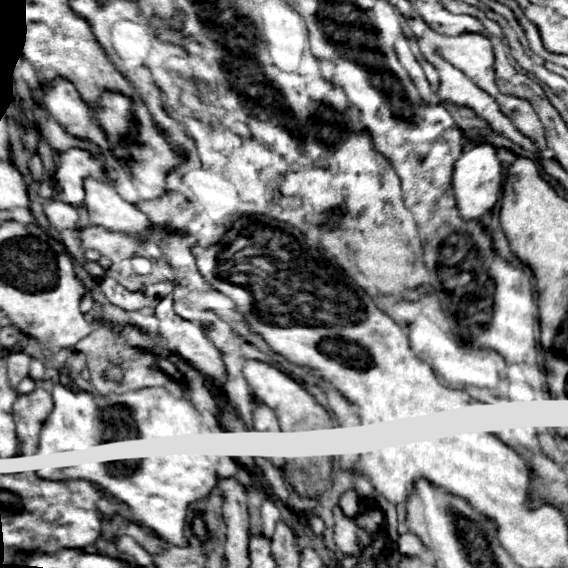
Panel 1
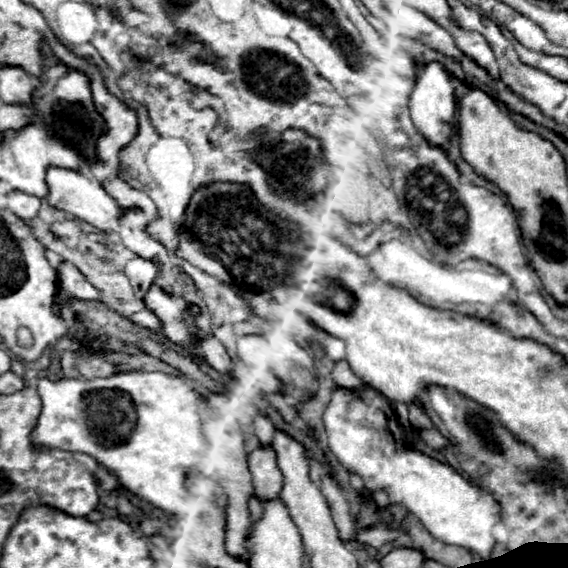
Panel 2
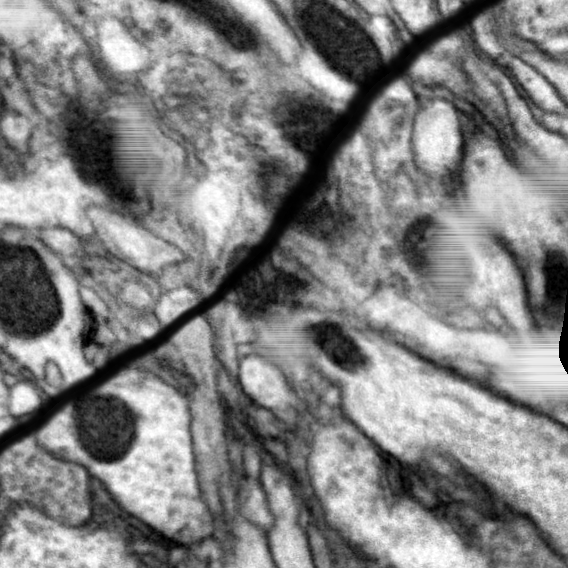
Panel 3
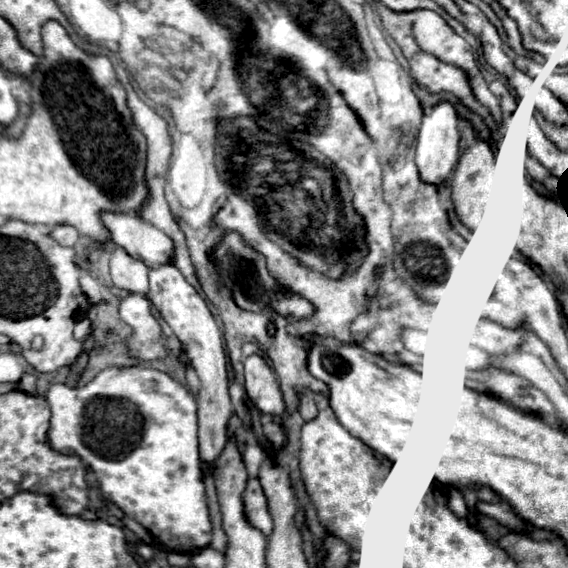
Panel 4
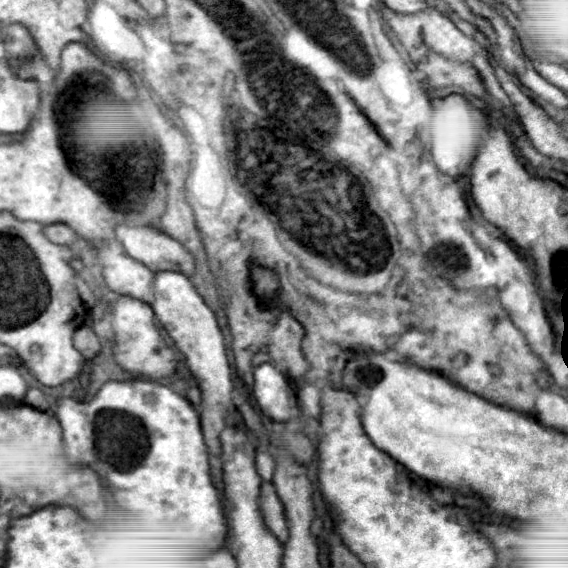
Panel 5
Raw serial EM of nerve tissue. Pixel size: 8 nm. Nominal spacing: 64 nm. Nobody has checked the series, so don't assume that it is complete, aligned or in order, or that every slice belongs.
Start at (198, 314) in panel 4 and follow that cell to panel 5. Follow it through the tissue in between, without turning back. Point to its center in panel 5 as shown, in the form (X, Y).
(194, 325)

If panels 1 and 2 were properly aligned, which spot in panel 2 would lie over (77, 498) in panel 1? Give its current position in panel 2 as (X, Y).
(68, 472)

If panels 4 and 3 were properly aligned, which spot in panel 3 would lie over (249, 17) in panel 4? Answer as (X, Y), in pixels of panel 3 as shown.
(276, 46)

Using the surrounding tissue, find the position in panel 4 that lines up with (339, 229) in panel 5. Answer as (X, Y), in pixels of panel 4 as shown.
(319, 225)

